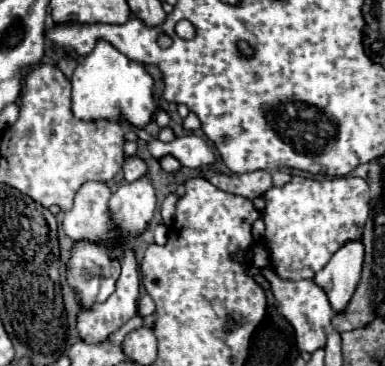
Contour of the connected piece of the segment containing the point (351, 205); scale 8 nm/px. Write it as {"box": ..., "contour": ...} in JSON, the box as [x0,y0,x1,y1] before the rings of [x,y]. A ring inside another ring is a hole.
{"box":[265,177,369,281],"contour":[[[293,177],[283,187],[273,187],[265,193],[265,247],[269,251],[269,265],[271,269],[287,281],[301,281],[311,279],[321,271],[327,261],[341,249],[347,241],[355,241],[361,237],[363,225],[369,215],[369,185],[361,177],[335,177],[335,179],[307,179],[307,177]]]}

